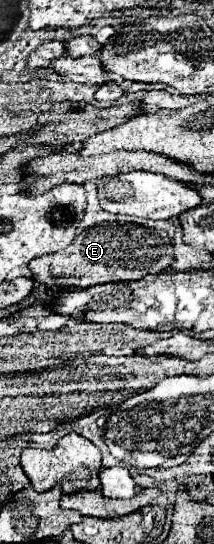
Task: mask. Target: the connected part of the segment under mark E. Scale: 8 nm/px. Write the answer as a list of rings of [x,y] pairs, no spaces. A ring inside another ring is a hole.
[[[107,223],[95,225],[79,233],[73,243],[57,253],[41,255],[27,263],[31,277],[49,289],[63,287],[91,287],[111,281],[143,279],[147,273],[157,275],[173,261],[171,239],[165,231],[149,229],[135,223]]]

